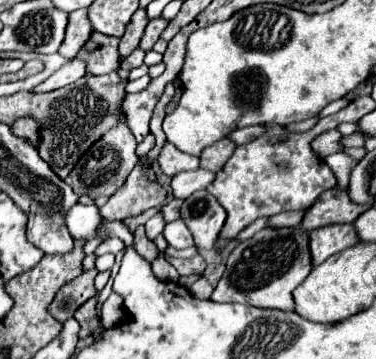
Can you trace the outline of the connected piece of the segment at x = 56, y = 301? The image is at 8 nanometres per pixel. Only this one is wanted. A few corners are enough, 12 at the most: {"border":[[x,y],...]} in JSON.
{"border":[[97,270],[81,272],[49,304],[63,322],[95,296]]}

